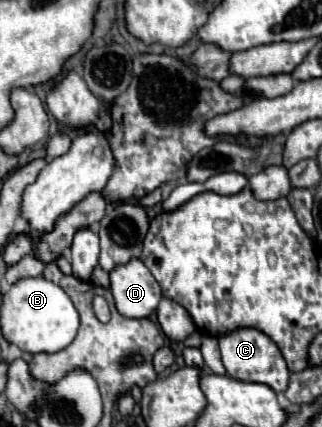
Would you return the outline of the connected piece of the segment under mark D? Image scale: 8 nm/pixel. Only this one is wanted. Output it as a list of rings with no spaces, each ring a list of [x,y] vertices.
[[[139,258],[111,270],[111,292],[125,318],[147,318],[161,300],[161,286]]]

